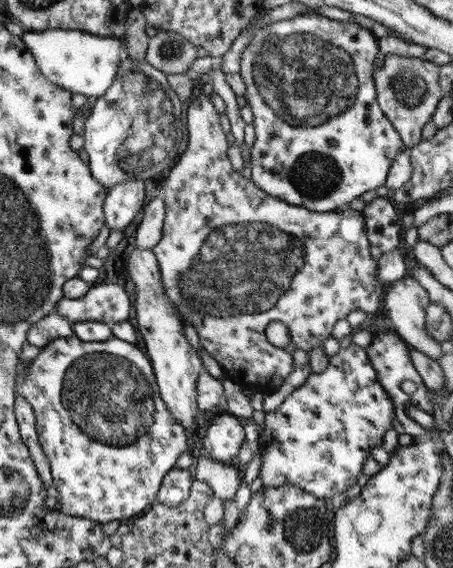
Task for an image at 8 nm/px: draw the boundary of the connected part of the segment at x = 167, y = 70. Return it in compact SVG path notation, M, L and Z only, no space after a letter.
M159 31L155 37L150 38L145 59L150 65L165 74L186 74L197 57L197 48L192 46L188 39L182 38L178 33L172 31Z

